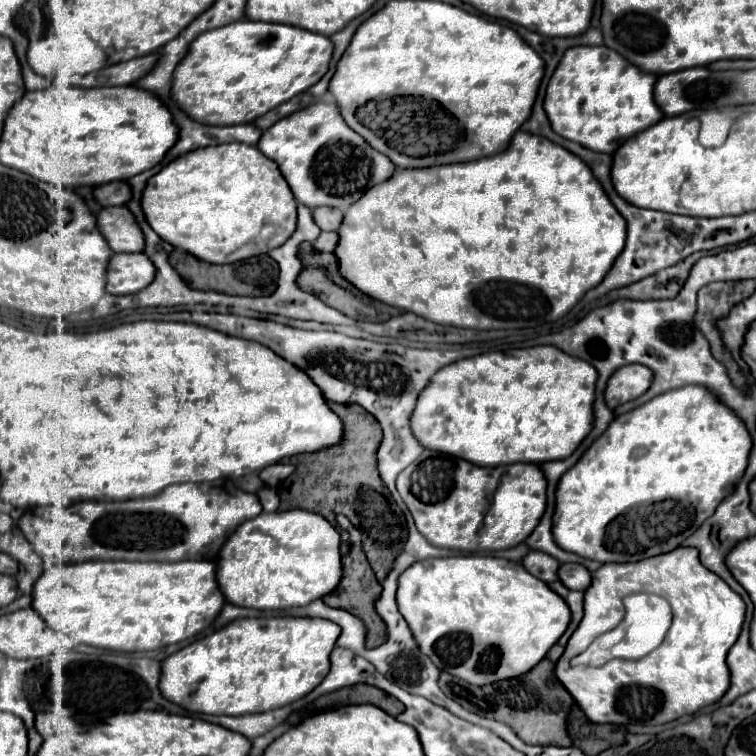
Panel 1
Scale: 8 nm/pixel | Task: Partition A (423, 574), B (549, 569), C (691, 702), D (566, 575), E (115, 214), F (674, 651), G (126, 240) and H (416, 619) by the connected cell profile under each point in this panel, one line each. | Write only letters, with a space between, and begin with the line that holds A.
A H
B
C F
D
E G

